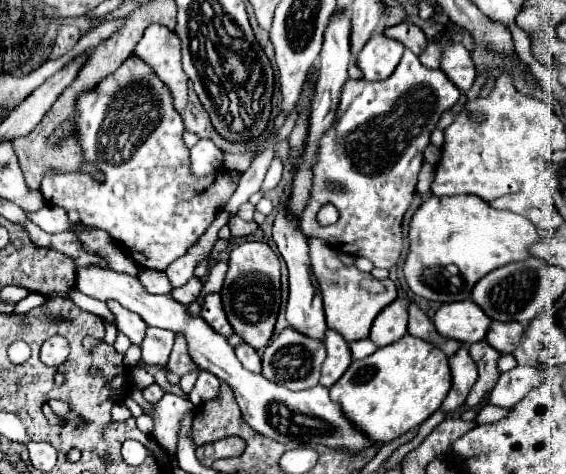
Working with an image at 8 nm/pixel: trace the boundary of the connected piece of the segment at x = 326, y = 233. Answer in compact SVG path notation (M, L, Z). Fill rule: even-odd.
M406 49L394 73L384 81L354 81L348 79L344 85L344 93L338 107L338 123L320 139L320 153L314 165L314 187L308 207L302 215L300 228L309 239L324 239L340 253L348 253L352 257L364 257L374 267L390 269L396 265L402 247L402 219L406 209L412 203L416 189L416 175L422 165L422 151L430 141L430 133L440 121L442 113L456 105L460 99L460 91L442 71L434 71L424 67L418 57ZM332 203L340 211L340 219L336 225L320 227L316 214L320 205Z

